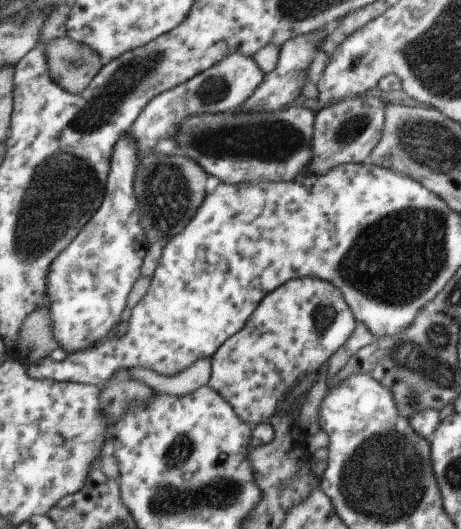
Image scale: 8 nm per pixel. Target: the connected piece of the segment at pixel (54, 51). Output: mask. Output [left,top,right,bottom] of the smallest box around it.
[44,35,102,96]

